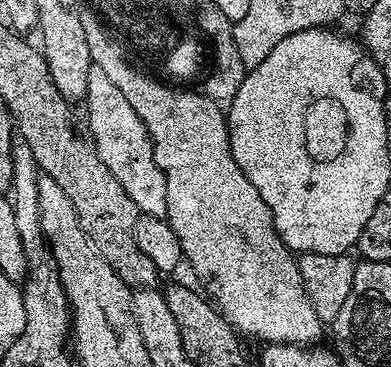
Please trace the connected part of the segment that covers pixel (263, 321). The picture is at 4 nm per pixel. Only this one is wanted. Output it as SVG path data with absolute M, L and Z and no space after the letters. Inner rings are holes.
M91 18L82 19L82 28L86 31L86 43L90 47L93 65L102 67L118 91L126 95L130 107L138 111L142 123L146 123L146 131L154 146L154 159L166 175L167 223L174 227L174 235L178 235L184 261L192 264L193 271L208 284L207 296L221 315L237 333L245 338L253 337L259 343L308 347L319 342L316 340L320 337L322 323L302 283L297 258L278 235L270 207L266 207L262 195L258 195L258 187L254 187L254 183L246 179L242 167L234 163L225 110L217 102L205 97L203 92L187 93L184 87L164 89L155 83L155 76L149 75L144 69L128 69L120 56L120 50L109 44L100 26Z

